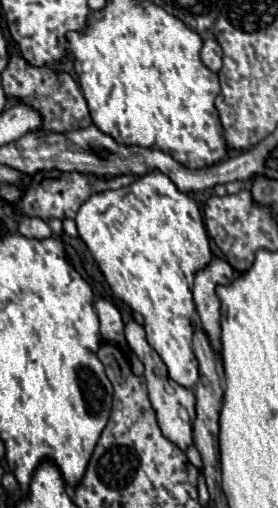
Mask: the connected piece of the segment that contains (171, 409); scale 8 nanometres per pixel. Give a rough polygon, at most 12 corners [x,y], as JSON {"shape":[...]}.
{"shape":[[125,326],[163,436],[191,446],[195,394],[169,378],[143,326]]}

